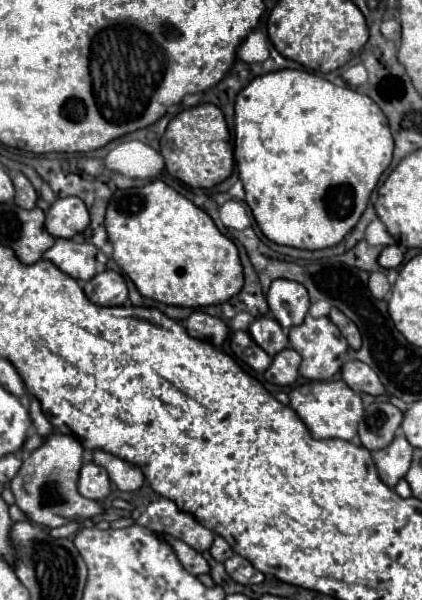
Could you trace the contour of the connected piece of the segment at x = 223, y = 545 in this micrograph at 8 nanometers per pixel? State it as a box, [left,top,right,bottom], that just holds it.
[209,536,233,562]

